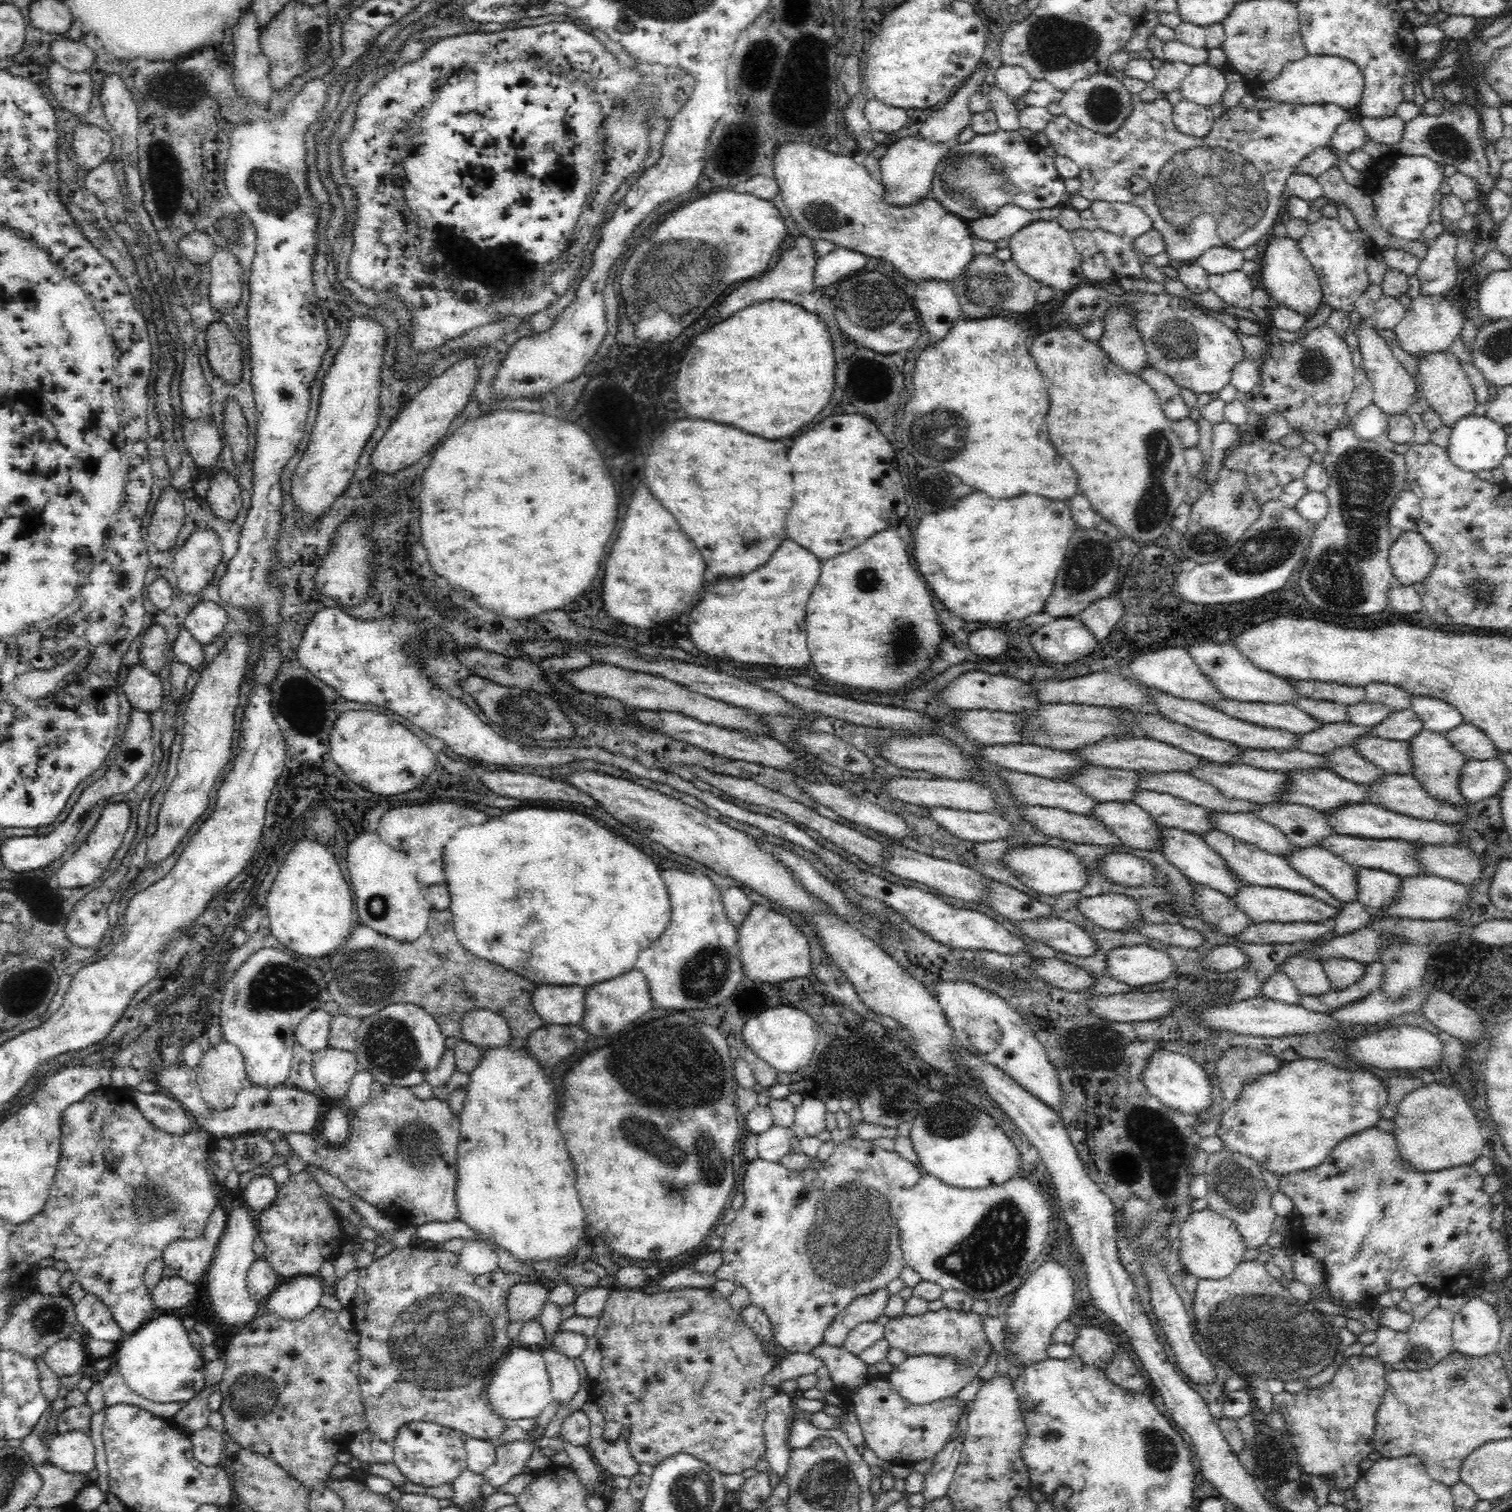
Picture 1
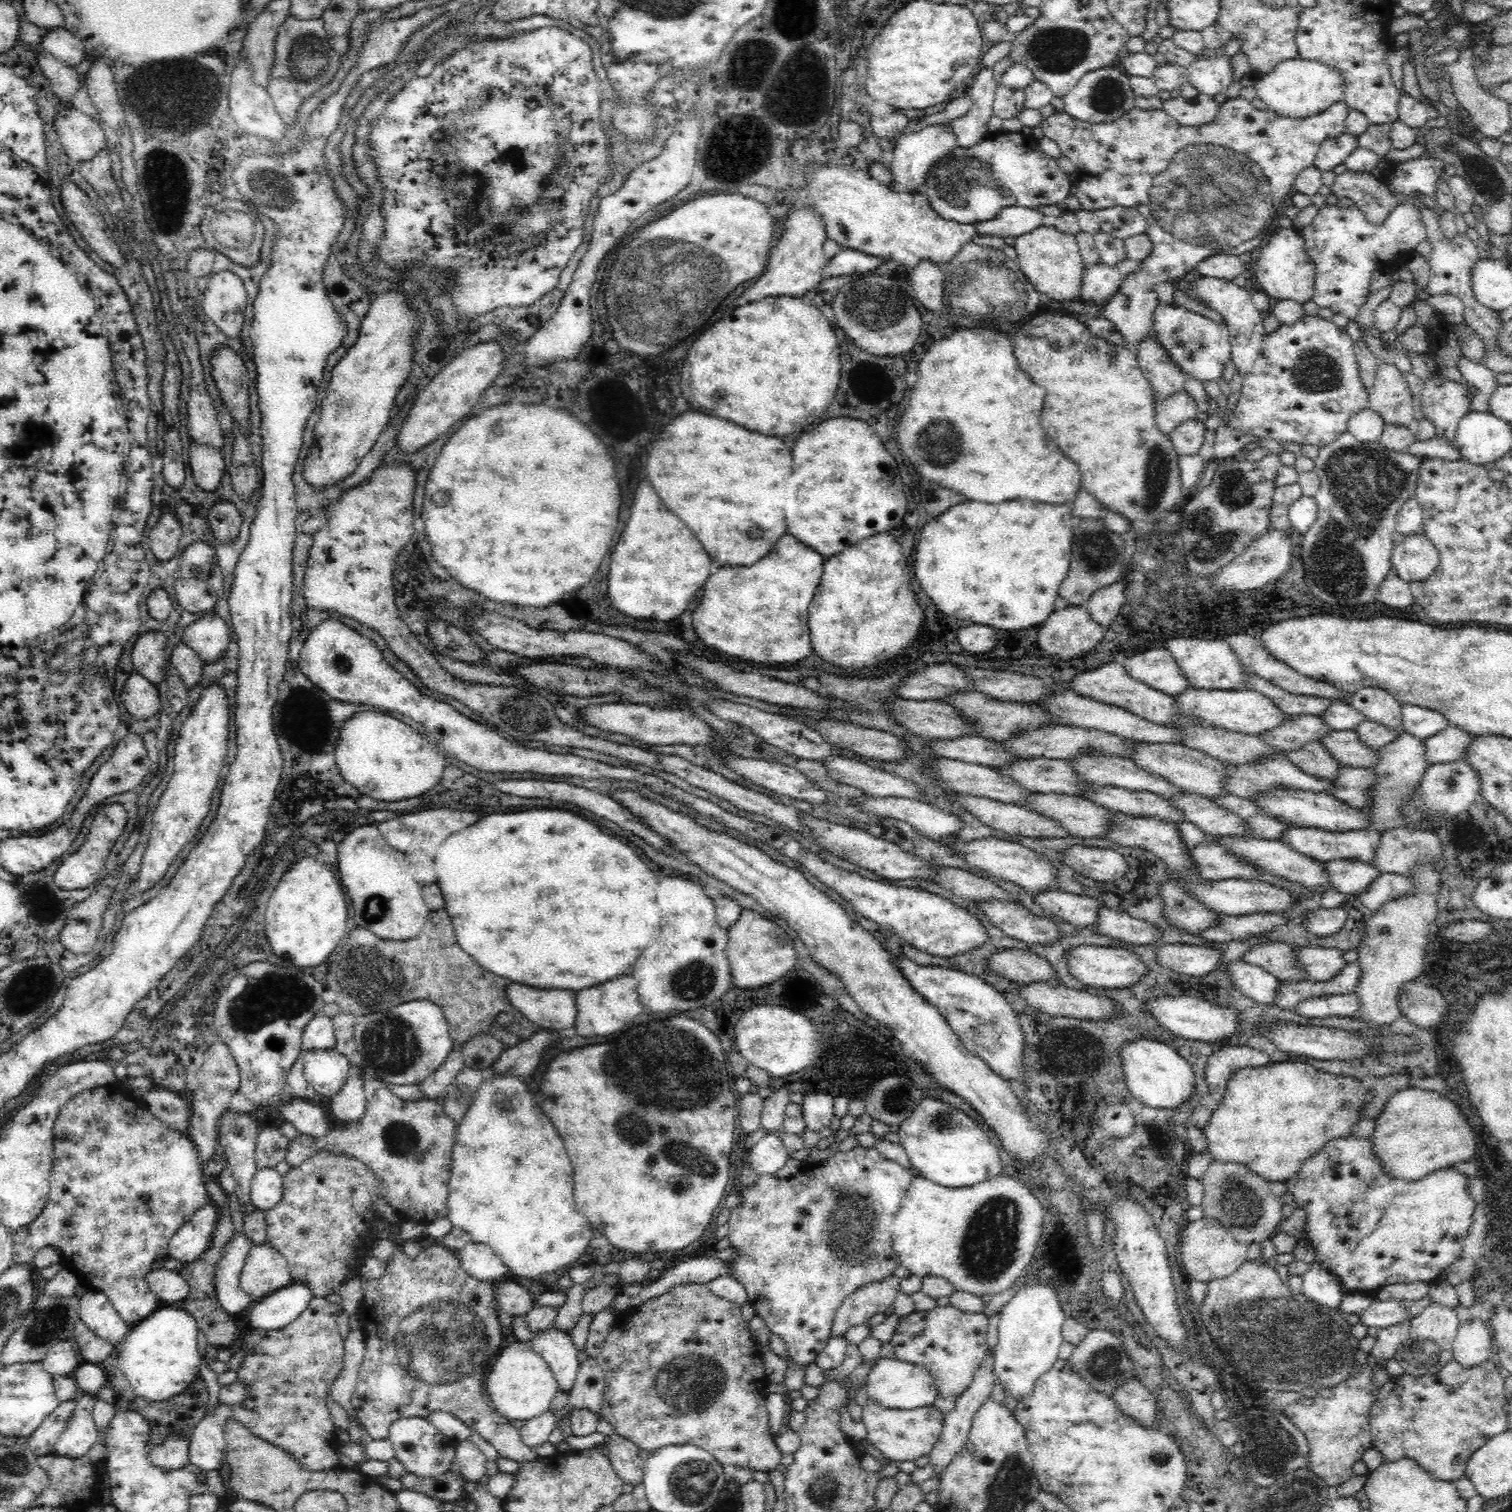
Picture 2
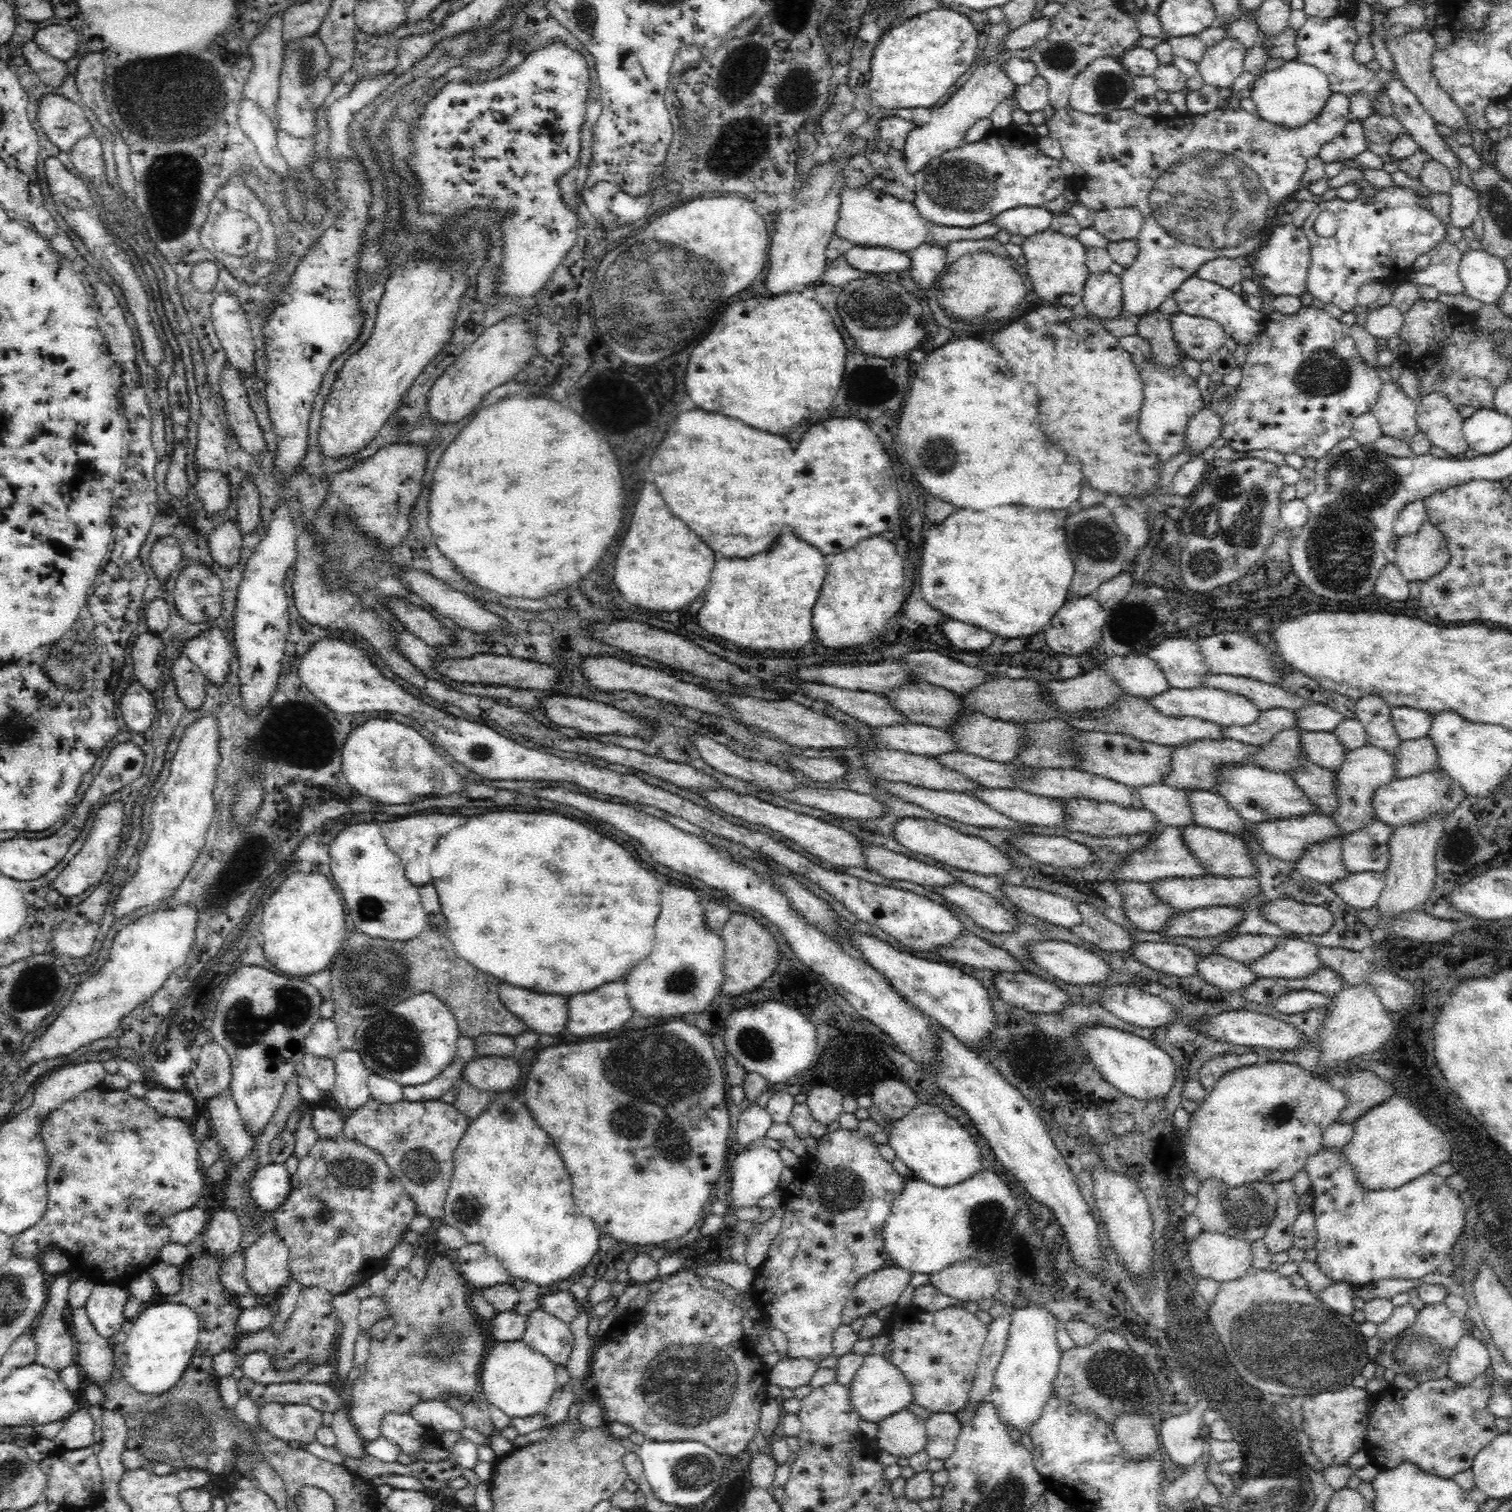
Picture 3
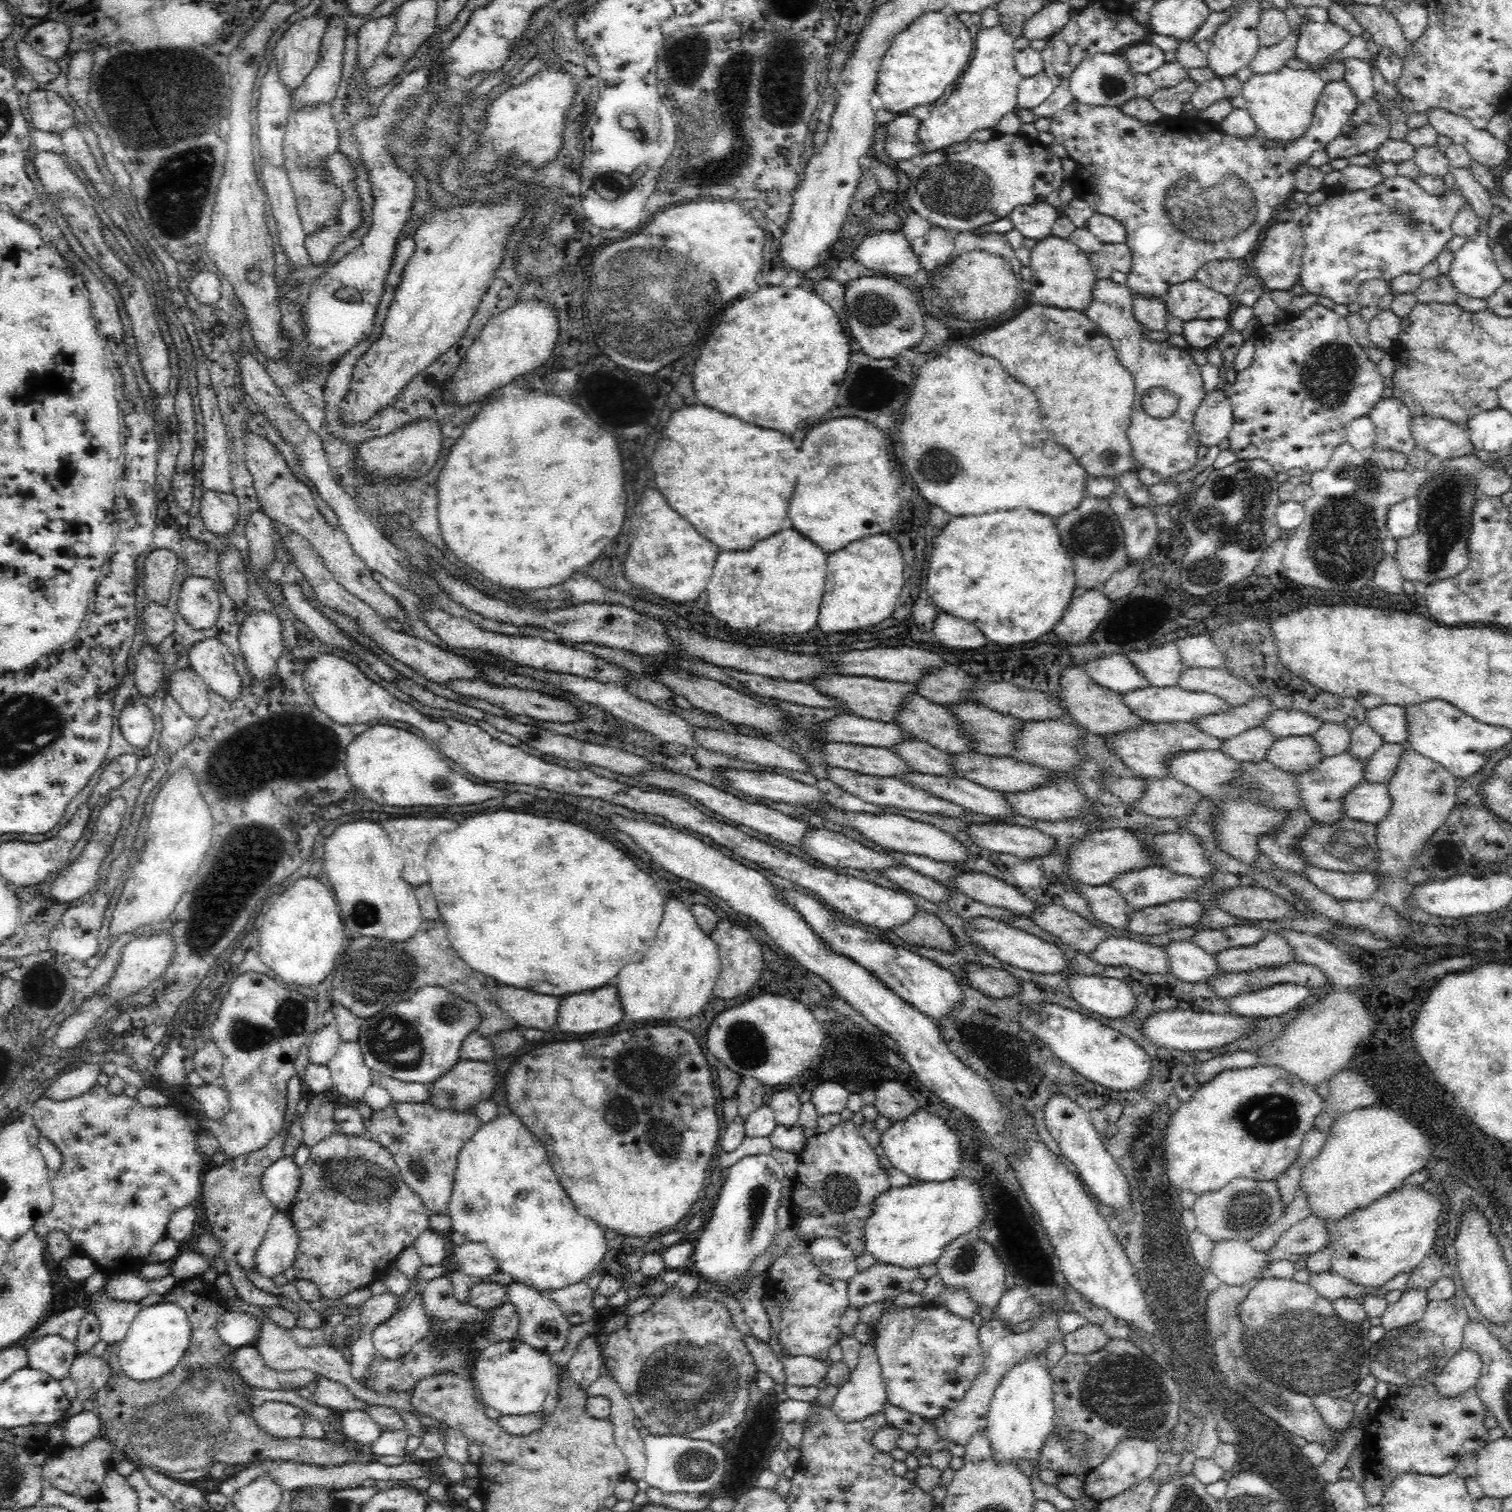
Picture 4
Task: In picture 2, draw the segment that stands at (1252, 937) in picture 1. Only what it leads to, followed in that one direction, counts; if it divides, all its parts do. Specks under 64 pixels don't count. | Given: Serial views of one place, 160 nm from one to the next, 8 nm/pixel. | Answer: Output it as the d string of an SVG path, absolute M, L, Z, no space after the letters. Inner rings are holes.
M1281 913L1248 914L1244 917L1222 914L1220 918L1216 918L1214 924L1210 924L1210 928L1206 928L1206 930L1202 930L1202 933L1194 936L1214 943L1243 940L1258 936L1262 932L1268 932L1285 920L1286 915Z

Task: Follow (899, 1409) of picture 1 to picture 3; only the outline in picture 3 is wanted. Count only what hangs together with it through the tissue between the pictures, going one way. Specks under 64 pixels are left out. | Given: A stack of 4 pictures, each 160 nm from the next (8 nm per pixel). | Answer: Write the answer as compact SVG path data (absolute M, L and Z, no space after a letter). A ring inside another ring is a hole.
M902 1410L889 1415L877 1424L878 1433L873 1440L868 1439L871 1448L886 1451L894 1456L912 1456L924 1450L927 1441L925 1422Z

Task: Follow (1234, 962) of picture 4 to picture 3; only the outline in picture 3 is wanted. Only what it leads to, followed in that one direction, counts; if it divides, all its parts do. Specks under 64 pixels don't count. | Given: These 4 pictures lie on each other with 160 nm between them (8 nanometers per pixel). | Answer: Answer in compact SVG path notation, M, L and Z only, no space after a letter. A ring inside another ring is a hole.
M1289 936L1276 937L1274 949L1246 967L1260 978L1304 978L1320 967L1318 946Z

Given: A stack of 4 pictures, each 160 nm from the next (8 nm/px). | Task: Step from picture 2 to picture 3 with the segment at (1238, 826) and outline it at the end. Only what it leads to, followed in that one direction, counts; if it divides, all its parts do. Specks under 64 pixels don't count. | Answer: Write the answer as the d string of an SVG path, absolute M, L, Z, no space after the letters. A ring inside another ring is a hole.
M1162 783L1136 786L1141 809L1148 810L1163 828L1193 825L1193 815L1187 802L1187 794L1182 789L1166 786Z

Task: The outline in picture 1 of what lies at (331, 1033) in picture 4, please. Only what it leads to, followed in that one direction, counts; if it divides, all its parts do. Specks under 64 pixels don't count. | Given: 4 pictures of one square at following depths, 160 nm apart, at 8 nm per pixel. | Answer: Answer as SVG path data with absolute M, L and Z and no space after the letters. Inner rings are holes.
M323 1008L310 1012L297 1026L297 1042L310 1052L328 1047L331 1017Z

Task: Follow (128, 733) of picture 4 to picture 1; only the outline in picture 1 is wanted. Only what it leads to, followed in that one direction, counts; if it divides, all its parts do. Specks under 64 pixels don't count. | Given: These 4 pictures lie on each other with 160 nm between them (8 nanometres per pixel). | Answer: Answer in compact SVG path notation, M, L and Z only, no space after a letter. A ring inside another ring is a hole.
M134 665L120 678L124 684L120 691L124 692L133 709L151 713L164 707L162 681L144 666Z

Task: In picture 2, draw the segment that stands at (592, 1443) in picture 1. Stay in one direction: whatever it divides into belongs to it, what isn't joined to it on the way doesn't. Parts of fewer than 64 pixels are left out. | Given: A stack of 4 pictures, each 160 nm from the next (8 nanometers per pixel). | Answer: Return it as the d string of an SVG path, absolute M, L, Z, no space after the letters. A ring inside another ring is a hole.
M615 1433L601 1446L620 1479L634 1486L643 1482L644 1459L638 1455L637 1444Z

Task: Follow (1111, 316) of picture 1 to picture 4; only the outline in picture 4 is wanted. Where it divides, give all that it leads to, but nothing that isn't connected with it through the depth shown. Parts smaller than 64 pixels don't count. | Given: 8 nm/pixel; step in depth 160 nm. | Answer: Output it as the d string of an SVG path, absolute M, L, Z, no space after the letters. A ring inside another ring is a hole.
M1344 79L1326 82L1322 92L1320 92L1319 100L1316 101L1310 128L1304 133L1304 136L1289 143L1277 143L1276 141L1262 139L1259 136L1246 139L1233 138L1221 131L1218 124L1209 123L1199 118L1190 118L1186 115L1179 116L1177 119L1163 117L1158 122L1144 124L1139 119L1125 115L1123 111L1118 110L1118 107L1085 105L1076 99L1053 115L1051 118L1051 133L1054 135L1053 142L1062 144L1068 152L1067 156L1075 162L1075 171L1069 181L1072 183L1076 198L1085 200L1095 213L1110 216L1124 225L1124 229L1126 229L1124 243L1128 245L1132 255L1131 269L1127 276L1126 285L1133 296L1163 297L1171 286L1194 279L1198 269L1202 268L1207 262L1226 259L1236 261L1248 256L1252 250L1256 250L1256 242L1260 238L1260 233L1263 232L1262 228L1268 226L1268 222L1272 220L1276 210L1286 203L1286 200L1290 198L1290 194L1294 191L1294 175L1292 175L1292 172L1298 168L1300 162L1307 162L1313 152L1324 149L1328 143L1332 142L1332 139L1340 136L1342 127L1350 121L1359 104L1357 96Z

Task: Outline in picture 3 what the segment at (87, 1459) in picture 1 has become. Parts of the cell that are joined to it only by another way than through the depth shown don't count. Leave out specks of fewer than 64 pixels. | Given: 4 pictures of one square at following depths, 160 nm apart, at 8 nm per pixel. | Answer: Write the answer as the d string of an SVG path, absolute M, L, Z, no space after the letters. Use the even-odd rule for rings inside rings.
M78 1409L61 1423L62 1430L60 1430L60 1433L56 1435L55 1439L53 1439L58 1450L78 1450L80 1448L86 1448L87 1446L90 1446L90 1444L94 1444L95 1423L86 1409Z

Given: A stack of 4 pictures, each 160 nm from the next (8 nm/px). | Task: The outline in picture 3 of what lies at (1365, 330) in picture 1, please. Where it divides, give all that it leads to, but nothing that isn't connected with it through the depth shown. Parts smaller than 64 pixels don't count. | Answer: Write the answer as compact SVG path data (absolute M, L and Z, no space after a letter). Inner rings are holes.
M1390 381L1389 384L1383 384L1381 387L1379 398L1371 413L1378 419L1382 435L1410 442L1411 438L1419 432L1415 419L1416 408L1416 401L1408 398L1394 382Z

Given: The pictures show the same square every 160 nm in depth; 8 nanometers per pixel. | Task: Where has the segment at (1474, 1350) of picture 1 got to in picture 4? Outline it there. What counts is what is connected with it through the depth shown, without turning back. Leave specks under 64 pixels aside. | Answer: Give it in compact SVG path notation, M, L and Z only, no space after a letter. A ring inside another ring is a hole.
M1463 1348L1447 1363L1433 1385L1444 1398L1456 1396L1475 1386L1481 1366L1479 1355Z

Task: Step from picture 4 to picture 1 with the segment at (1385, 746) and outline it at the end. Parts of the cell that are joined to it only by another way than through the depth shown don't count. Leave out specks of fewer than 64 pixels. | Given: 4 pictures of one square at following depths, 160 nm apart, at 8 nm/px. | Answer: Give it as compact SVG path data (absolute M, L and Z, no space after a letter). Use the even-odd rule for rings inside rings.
M1463 722L1444 734L1456 750L1466 755L1467 760L1488 760L1496 756L1492 741L1476 725Z

